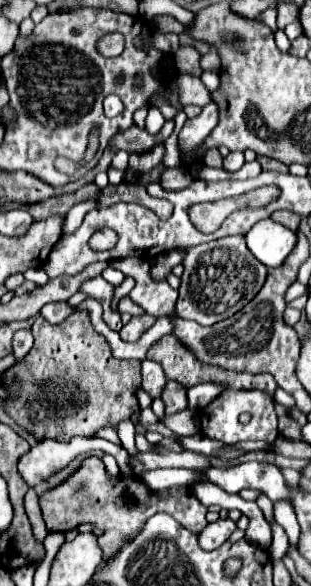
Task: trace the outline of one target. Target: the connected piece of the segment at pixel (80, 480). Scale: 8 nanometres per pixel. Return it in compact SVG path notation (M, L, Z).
M85 458L83 464L65 482L39 496L39 506L47 530L49 526L67 526L57 530L65 532L87 522L93 524L93 528L103 530L103 534L97 538L97 542L101 542L103 560L115 556L121 550L121 544L133 538L135 532L143 528L145 520L149 520L157 512L165 512L177 518L183 528L187 528L189 532L193 530L195 534L199 534L207 526L207 508L193 496L189 486L173 486L169 488L169 496L159 496L159 492L149 490L137 476L109 476L105 472L103 460L99 458Z

